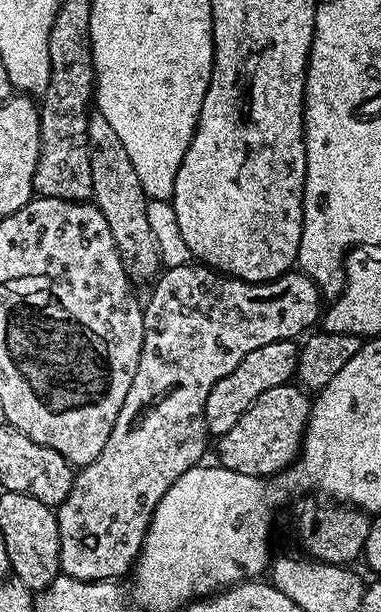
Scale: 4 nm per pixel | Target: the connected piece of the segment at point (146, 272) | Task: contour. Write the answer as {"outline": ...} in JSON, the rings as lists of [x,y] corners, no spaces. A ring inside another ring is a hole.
{"outline":[[[99,109],[88,112],[88,148],[90,149],[90,174],[94,180],[91,202],[106,217],[110,233],[114,233],[114,245],[120,254],[122,265],[133,284],[151,284],[161,274],[162,264],[158,253],[158,241],[150,233],[150,220],[146,217],[148,194],[138,181],[138,172],[126,154],[118,133],[110,126],[110,121],[102,117]]]}

